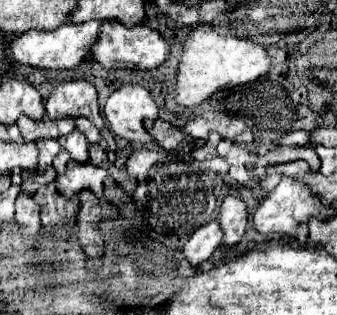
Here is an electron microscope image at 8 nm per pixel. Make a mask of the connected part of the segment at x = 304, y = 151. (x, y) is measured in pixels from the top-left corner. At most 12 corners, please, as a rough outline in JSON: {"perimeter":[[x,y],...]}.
{"perimeter":[[279,146],[257,166],[305,160],[319,170],[319,156],[309,146]]}

